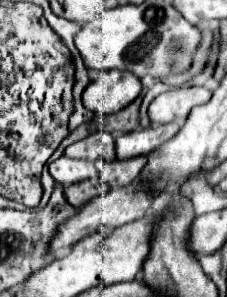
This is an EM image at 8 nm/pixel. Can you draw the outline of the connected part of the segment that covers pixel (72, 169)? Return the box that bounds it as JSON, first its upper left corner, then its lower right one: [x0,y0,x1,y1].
[48,156,90,186]

